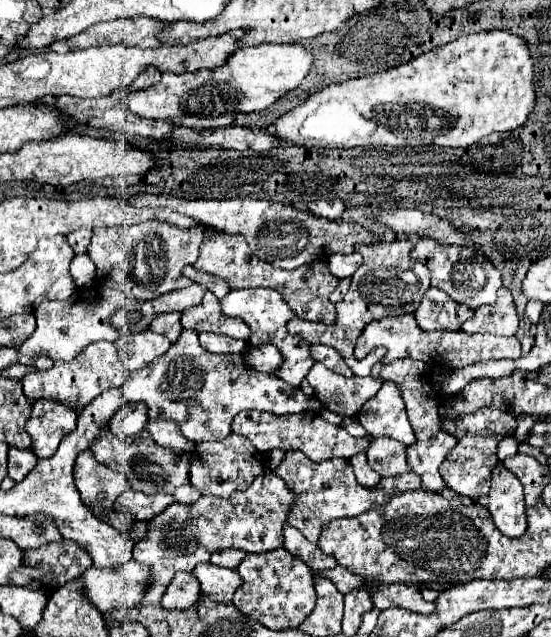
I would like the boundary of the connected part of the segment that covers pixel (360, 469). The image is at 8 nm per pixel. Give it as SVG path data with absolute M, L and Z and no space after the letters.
M363 452L352 456L349 461L353 466L356 479L361 485L365 486L365 488L371 488L371 490L377 488L381 476L375 470L371 470L371 466L367 464L367 458L365 458Z

